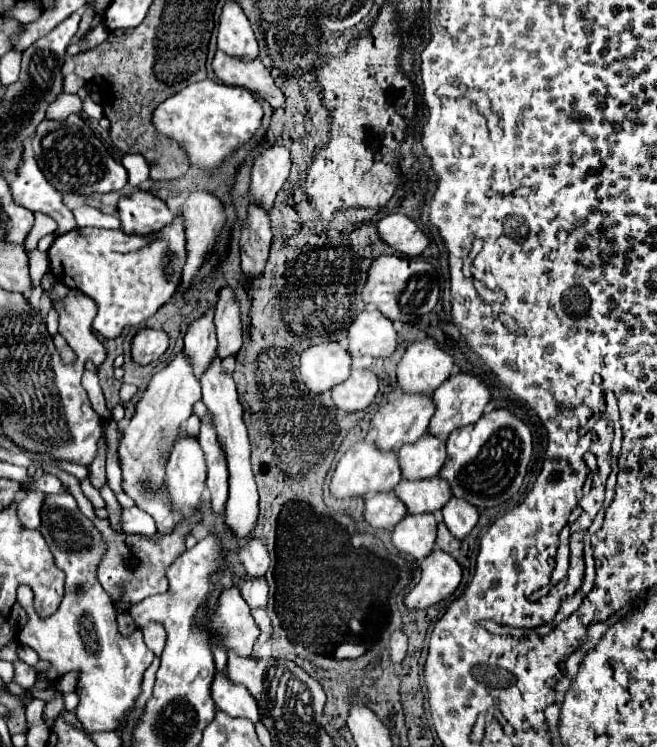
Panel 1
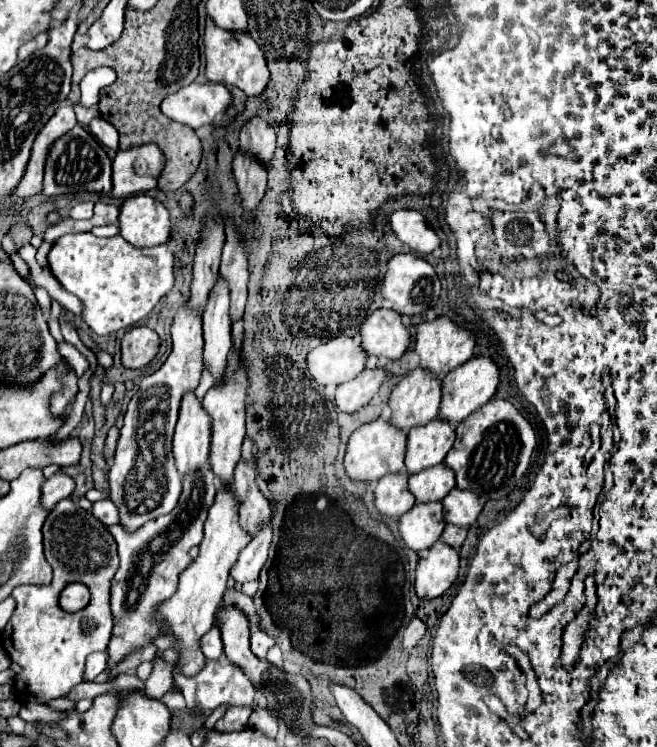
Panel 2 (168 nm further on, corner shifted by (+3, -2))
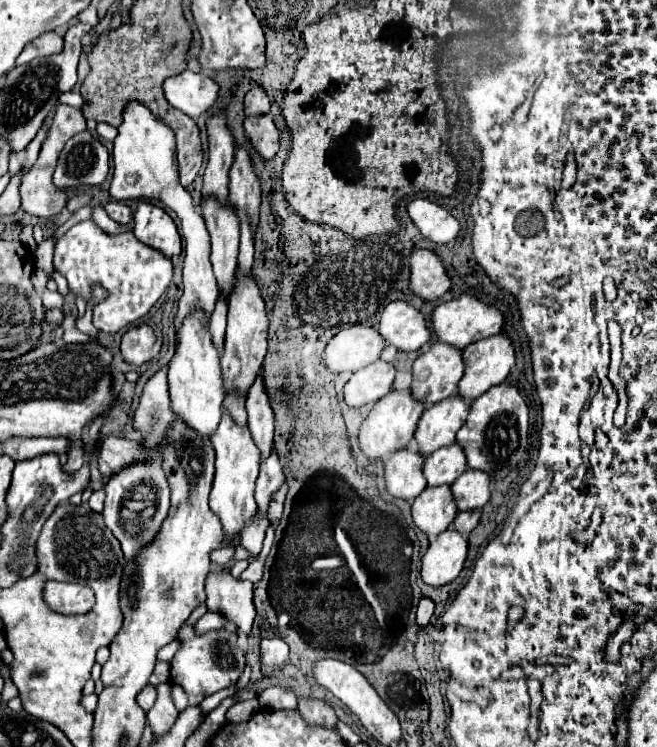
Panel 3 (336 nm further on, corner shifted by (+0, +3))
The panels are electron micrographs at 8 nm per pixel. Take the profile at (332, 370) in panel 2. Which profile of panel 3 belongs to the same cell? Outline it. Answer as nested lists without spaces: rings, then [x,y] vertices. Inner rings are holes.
[[[361,323],[341,329],[325,349],[325,363],[335,373],[353,373],[375,363],[385,349],[385,339],[375,327]]]

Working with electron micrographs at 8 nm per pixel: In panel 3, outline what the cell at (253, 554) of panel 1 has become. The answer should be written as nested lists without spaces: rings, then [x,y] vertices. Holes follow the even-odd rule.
[[[263,367],[247,391],[245,407],[247,407],[247,415],[249,415],[249,431],[251,431],[257,447],[261,449],[261,459],[265,459],[267,451],[271,451],[275,419],[273,419],[269,395],[267,395],[265,383],[263,383]]]

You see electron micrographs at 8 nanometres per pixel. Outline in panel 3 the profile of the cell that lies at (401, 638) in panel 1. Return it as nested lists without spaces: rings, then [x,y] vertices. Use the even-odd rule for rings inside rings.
[[[421,597],[419,607],[417,607],[417,623],[419,623],[421,627],[425,627],[425,625],[429,623],[429,619],[431,619],[431,615],[433,615],[433,609],[435,609],[433,601],[431,601],[429,597]]]

